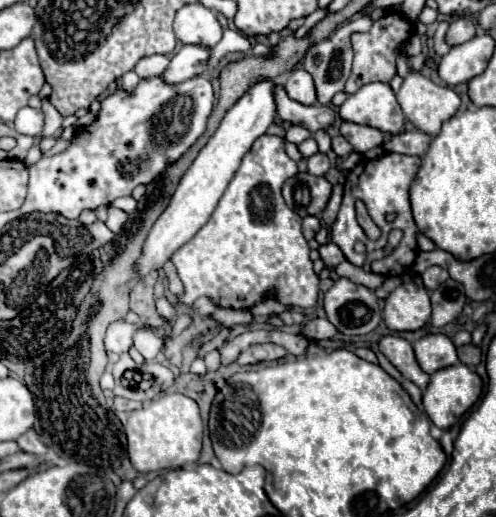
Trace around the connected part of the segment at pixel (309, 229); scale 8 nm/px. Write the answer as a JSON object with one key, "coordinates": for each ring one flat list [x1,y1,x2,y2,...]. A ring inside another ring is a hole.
{"coordinates":[[306,216,302,226,304,226,304,236,306,236,306,240,312,240,321,228,321,223,316,216]]}

